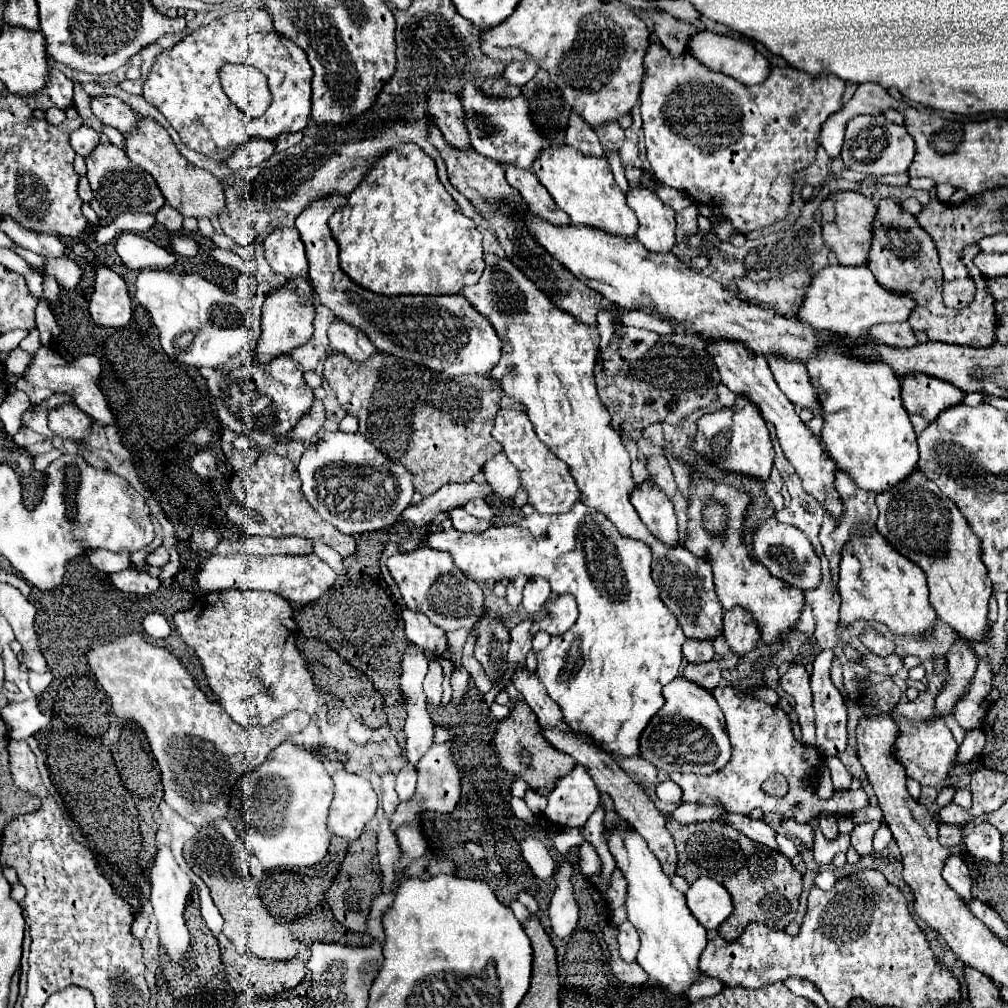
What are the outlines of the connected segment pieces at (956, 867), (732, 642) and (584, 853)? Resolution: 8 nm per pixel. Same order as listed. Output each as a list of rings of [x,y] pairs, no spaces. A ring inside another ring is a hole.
[[[951,856],[949,862],[945,864],[943,870],[943,878],[945,882],[957,892],[961,894],[963,900],[971,900],[971,876],[969,876],[969,868],[965,864],[965,860],[961,856]]]
[[[733,608],[725,612],[723,620],[725,620],[725,632],[723,632],[725,642],[735,654],[745,656],[747,652],[751,652],[757,646],[757,640],[761,636],[749,612],[741,608]]]
[[[583,842],[581,848],[579,848],[579,866],[581,866],[581,872],[587,876],[587,878],[593,878],[599,874],[599,868],[601,868],[601,858],[597,854],[597,850],[589,844],[589,842]]]

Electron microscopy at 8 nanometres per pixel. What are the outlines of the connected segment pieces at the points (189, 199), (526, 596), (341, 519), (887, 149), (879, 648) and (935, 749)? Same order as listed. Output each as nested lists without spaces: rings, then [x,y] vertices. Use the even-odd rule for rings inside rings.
[[[139,116],[139,128],[133,134],[125,134],[125,154],[131,158],[131,162],[141,166],[155,178],[167,204],[179,210],[183,216],[219,218],[227,212],[225,190],[221,182],[213,174],[193,166],[187,158],[183,158],[181,152],[175,148],[173,140],[169,138],[167,130],[151,118]]]
[[[531,578],[525,584],[521,606],[527,610],[529,616],[535,618],[543,610],[545,602],[549,600],[549,596],[551,596],[551,590],[549,590],[549,584],[545,582],[545,578]]]
[[[325,432],[325,436],[309,446],[299,462],[301,490],[309,504],[345,534],[385,530],[401,518],[413,496],[411,474],[395,462],[389,462],[363,434]],[[323,458],[323,460],[321,460]],[[339,458],[339,460],[337,460]],[[335,488],[335,498],[325,498]]]
[[[857,116],[847,124],[841,160],[849,170],[867,176],[903,174],[909,170],[913,158],[915,158],[915,142],[905,126],[893,124],[883,116]]]
[[[865,628],[859,638],[861,638],[863,644],[865,644],[873,654],[877,654],[877,656],[889,656],[889,654],[893,654],[893,648],[895,648],[893,642],[887,640],[885,636],[877,634],[873,628]]]
[[[939,718],[935,722],[915,722],[909,724],[905,720],[899,720],[899,738],[895,742],[895,752],[897,758],[905,764],[907,776],[915,778],[921,786],[931,786],[931,788],[945,788],[945,786],[955,786],[949,784],[953,778],[953,772],[957,768],[957,748],[959,744],[955,742],[951,730],[945,726],[945,722]]]

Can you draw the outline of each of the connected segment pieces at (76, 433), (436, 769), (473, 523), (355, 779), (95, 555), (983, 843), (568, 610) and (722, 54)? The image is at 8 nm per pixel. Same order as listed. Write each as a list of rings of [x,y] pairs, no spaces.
[[[61,404],[59,408],[49,410],[49,428],[55,436],[71,442],[85,442],[93,426],[93,420],[71,404]]]
[[[451,742],[433,744],[433,746],[429,748],[429,752],[419,760],[419,764],[417,764],[417,776],[419,776],[419,780],[417,780],[417,790],[415,790],[413,798],[401,802],[401,804],[397,806],[397,810],[395,810],[395,814],[391,816],[391,832],[393,832],[393,834],[397,832],[397,826],[401,828],[401,826],[418,824],[415,823],[415,820],[419,820],[423,812],[435,811],[441,814],[451,813],[455,809],[455,804],[459,802],[459,794],[461,794],[461,770],[457,768],[457,764],[455,764],[455,760],[453,760],[453,746],[451,746]]]
[[[463,508],[451,510],[449,518],[453,522],[453,528],[463,530],[463,532],[481,532],[481,530],[487,530],[491,526],[491,522],[481,522],[481,520],[473,518],[471,514],[467,514]]]
[[[344,769],[332,775],[335,794],[329,812],[329,832],[357,840],[367,822],[375,816],[377,794],[371,782]]]
[[[93,550],[93,552],[89,552],[89,562],[97,570],[101,570],[105,574],[121,572],[121,570],[131,566],[129,552],[109,552],[109,550]]]
[[[989,822],[973,826],[963,842],[973,858],[983,858],[991,864],[1001,862],[1001,834]]]
[[[557,596],[547,602],[545,616],[541,618],[541,630],[547,630],[551,636],[567,632],[577,620],[577,604],[569,596]]]
[[[697,32],[687,38],[685,52],[693,58],[697,58],[701,64],[705,64],[713,72],[727,74],[731,78],[737,78],[743,84],[759,84],[769,76],[769,62],[763,54],[759,54],[753,44],[745,40],[733,40],[729,36],[719,36],[713,32]]]

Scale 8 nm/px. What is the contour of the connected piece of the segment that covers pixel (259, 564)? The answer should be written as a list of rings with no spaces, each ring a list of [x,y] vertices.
[[[233,554],[233,556],[211,556],[205,558],[197,570],[195,582],[197,588],[205,594],[245,588],[245,590],[271,590],[281,592],[289,602],[305,604],[317,600],[333,582],[337,574],[315,554],[307,556],[251,556],[251,554]]]

